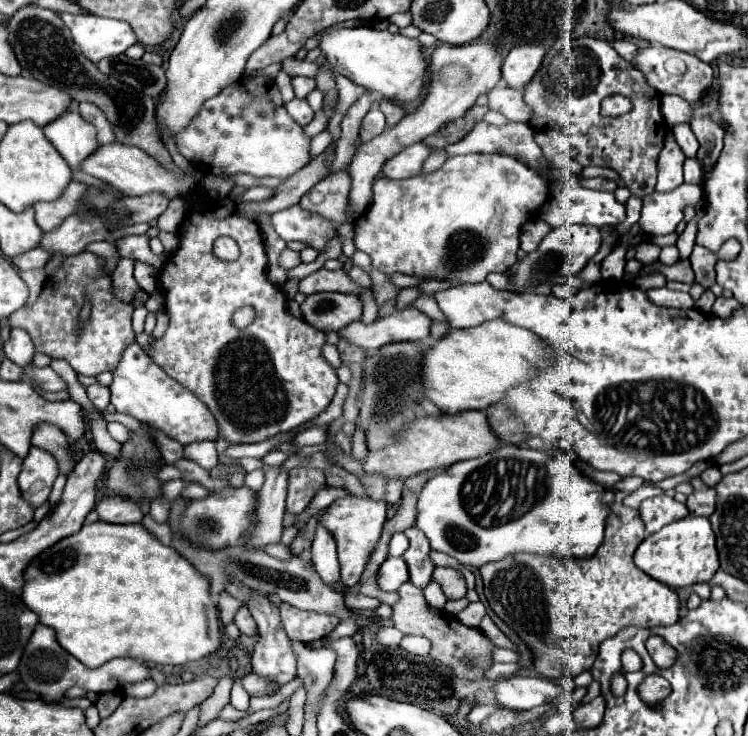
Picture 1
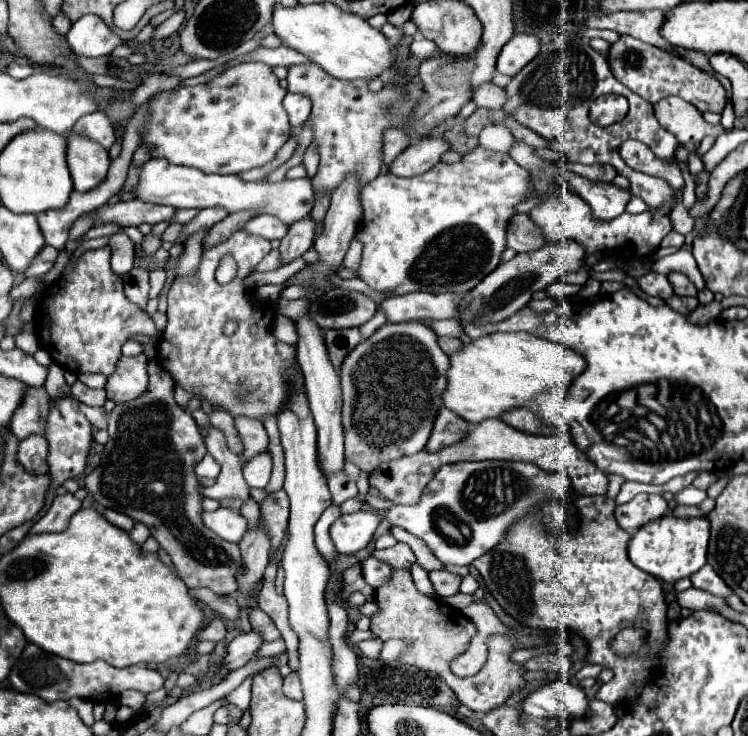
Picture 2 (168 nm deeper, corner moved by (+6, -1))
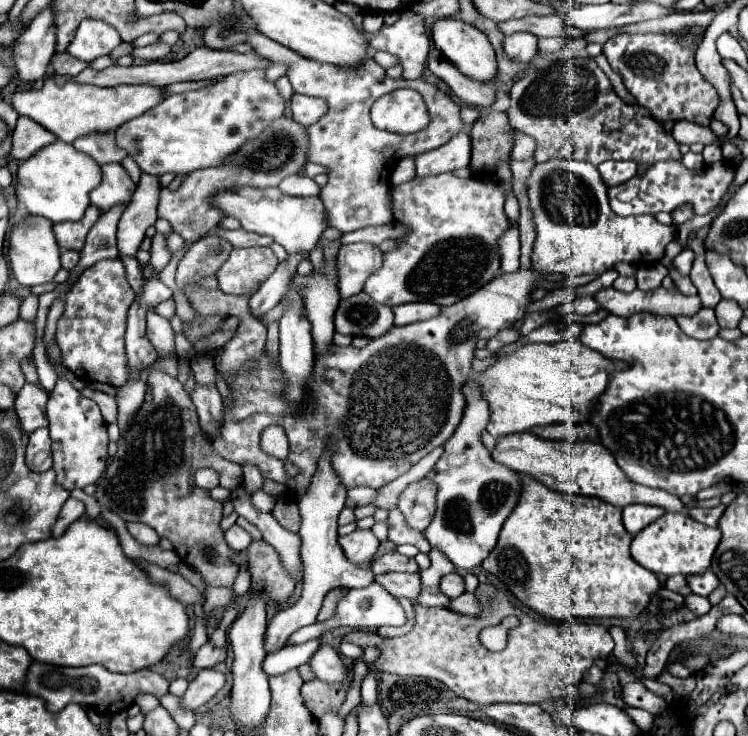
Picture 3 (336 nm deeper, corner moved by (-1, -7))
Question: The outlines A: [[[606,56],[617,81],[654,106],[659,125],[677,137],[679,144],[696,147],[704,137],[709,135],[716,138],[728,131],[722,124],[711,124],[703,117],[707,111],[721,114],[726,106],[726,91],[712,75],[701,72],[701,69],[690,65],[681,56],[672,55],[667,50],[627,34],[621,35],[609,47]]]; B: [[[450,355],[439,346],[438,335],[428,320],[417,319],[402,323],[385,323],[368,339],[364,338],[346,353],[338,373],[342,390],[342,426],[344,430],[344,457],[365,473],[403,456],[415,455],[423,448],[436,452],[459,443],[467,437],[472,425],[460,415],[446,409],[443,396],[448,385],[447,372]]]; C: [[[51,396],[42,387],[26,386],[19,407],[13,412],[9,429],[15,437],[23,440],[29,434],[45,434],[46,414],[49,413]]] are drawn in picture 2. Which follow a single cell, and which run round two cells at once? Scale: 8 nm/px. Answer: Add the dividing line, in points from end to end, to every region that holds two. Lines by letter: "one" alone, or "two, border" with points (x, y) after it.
A: two, border (653, 105), (661, 98), (676, 95), (692, 104), (702, 114)
B: two, border (443, 405), (436, 415), (426, 440), (426, 447)
C: one

